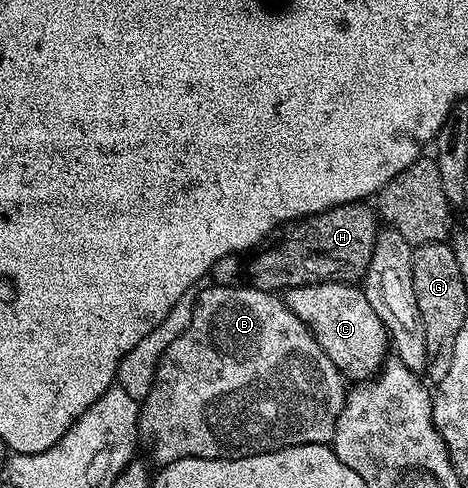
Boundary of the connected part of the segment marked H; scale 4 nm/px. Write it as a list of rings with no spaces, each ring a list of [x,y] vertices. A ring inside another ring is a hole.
[[[368,203],[340,204],[284,225],[283,230],[248,252],[219,258],[211,280],[213,284],[248,286],[274,294],[304,284],[357,282],[369,268],[378,231],[378,213]]]

